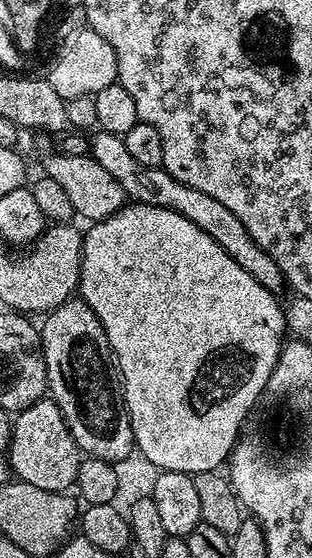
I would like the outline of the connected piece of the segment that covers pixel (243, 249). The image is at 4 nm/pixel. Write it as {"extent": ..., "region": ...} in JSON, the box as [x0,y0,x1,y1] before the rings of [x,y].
{"extent":[91,130,286,293],"region":[[[98,130],[96,134],[97,136],[94,134],[91,139],[93,158],[99,161],[99,165],[103,165],[103,169],[107,169],[107,173],[115,177],[115,181],[119,181],[119,185],[123,185],[126,196],[132,202],[162,207],[187,217],[187,221],[199,225],[203,233],[210,235],[235,262],[243,265],[243,269],[247,269],[247,273],[251,273],[251,277],[255,277],[259,285],[274,293],[286,290],[285,274],[281,272],[279,265],[253,240],[251,233],[247,233],[243,221],[239,221],[239,217],[235,217],[235,213],[231,213],[227,205],[219,205],[215,197],[207,197],[207,193],[199,193],[199,189],[191,189],[191,185],[183,185],[183,181],[175,181],[175,177],[171,177],[171,173],[167,173],[162,166],[139,165],[139,161],[135,161],[135,157],[131,157],[131,153],[128,152],[122,136],[102,130]]]}

